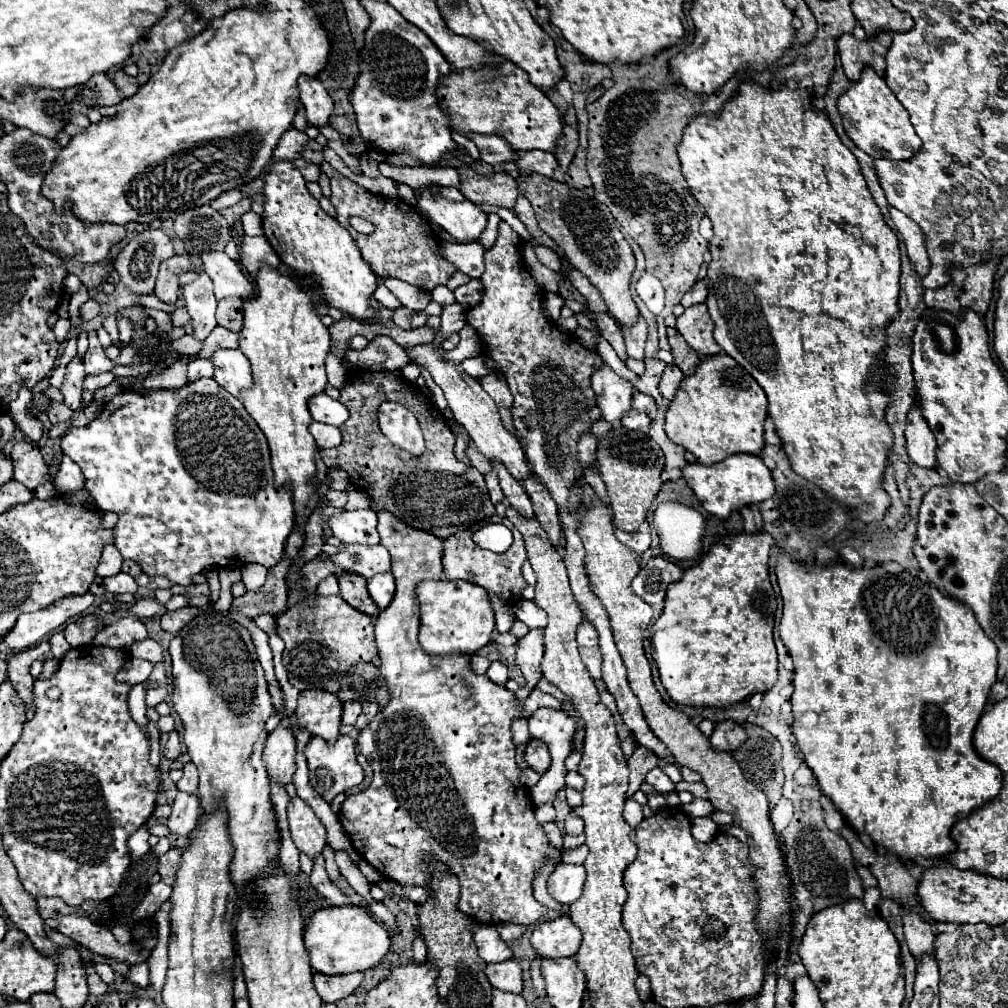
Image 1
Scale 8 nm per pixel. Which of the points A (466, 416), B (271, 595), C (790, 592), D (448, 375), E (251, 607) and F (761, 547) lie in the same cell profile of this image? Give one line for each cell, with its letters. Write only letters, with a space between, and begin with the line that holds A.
A D
B E
C
F

